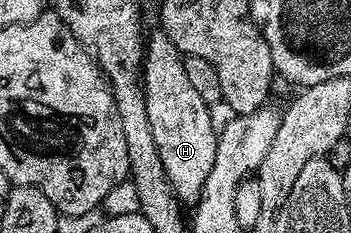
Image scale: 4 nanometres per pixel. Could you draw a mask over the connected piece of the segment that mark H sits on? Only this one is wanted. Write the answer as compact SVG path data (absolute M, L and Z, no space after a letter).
M161 31L148 36L145 41L143 58L143 94L145 95L145 111L149 111L149 131L153 131L153 143L157 143L157 155L161 155L161 163L165 167L165 175L175 192L175 198L181 203L194 203L199 200L205 187L205 179L209 179L209 171L213 171L213 159L217 159L217 130L209 119L209 106L197 90L189 84L185 75L184 54Z

